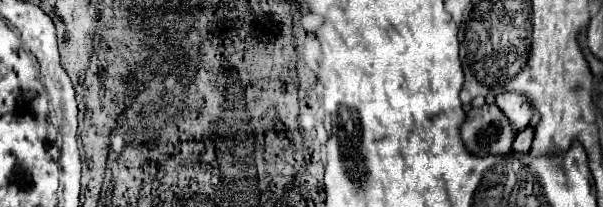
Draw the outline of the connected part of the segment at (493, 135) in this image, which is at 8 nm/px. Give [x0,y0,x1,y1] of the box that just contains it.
[461,105,515,155]

